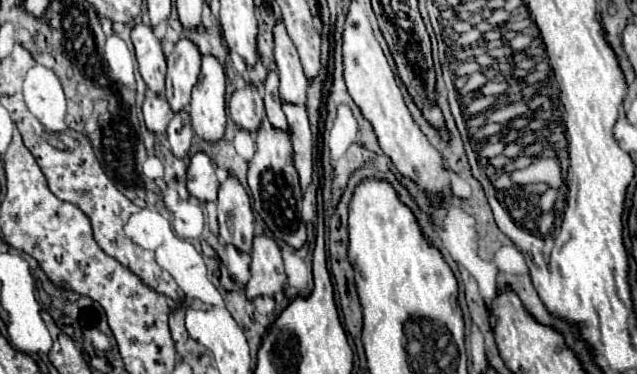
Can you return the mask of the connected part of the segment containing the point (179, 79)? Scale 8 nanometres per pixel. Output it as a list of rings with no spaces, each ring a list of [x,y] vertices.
[[[188,39],[178,41],[172,55],[168,57],[168,75],[164,93],[174,113],[188,107],[190,91],[198,81],[198,75],[200,75],[200,53],[196,45]]]

